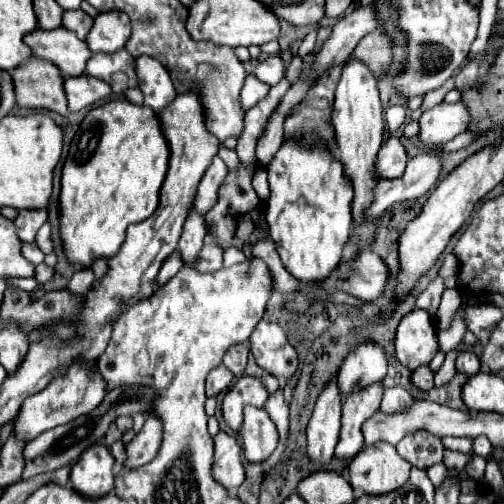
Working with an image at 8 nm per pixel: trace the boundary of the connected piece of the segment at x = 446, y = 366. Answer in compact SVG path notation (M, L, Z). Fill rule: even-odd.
M453 349L451 353L447 353L447 357L445 357L445 363L441 365L441 369L435 373L435 385L439 387L439 385L445 385L447 381L451 381L453 379L453 375L457 373L457 367L455 367L455 359L457 359L457 349Z

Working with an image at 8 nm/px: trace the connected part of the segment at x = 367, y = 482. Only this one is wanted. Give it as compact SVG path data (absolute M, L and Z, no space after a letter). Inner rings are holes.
M379 443L377 447L369 447L359 451L351 463L349 463L349 483L353 485L353 489L361 489L367 495L387 495L399 487L403 487L409 479L409 471L411 465L401 459L395 451L393 445L389 443Z

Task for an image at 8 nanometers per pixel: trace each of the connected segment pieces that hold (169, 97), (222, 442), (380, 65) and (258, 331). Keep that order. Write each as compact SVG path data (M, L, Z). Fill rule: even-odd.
M141 55L135 59L135 73L137 73L137 85L145 95L145 105L153 111L161 111L161 107L167 107L175 99L173 83L169 79L169 71L165 67L149 57Z
M219 431L215 437L215 479L225 485L231 493L239 489L245 481L245 467L241 461L241 445L235 437L225 431Z
M377 27L357 43L355 51L349 55L349 61L353 59L365 63L379 81L393 63L393 41L387 37L383 27Z
M259 321L249 337L249 343L251 353L263 371L281 379L283 383L287 383L295 375L299 367L297 351L287 341L283 329L277 323Z

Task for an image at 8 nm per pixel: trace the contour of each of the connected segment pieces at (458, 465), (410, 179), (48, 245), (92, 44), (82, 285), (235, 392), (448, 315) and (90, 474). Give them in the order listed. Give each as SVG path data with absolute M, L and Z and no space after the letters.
M445 451L445 467L447 469L455 469L455 471L463 471L471 461L473 461L473 453L457 453L457 451Z
M421 153L417 157L411 157L401 177L381 179L369 215L381 217L383 211L397 201L419 199L425 195L439 181L441 165L441 157L435 153Z
M47 221L43 227L41 227L41 231L39 231L39 235L37 235L37 247L45 253L45 255L49 255L51 251L53 251L53 239L51 239L51 223Z
M121 11L99 13L93 19L93 27L87 35L87 45L93 53L115 53L123 49L125 39L129 39L131 19Z
M83 267L83 269L77 271L77 273L73 275L73 279L67 283L67 289L73 291L73 293L87 293L89 287L93 285L93 281L95 281L93 271L91 271L89 267Z
M241 377L235 381L235 385L227 391L221 411L225 417L225 423L239 433L243 425L243 407L253 405L253 407L265 407L269 399L269 393L265 385L255 379L255 377Z
M447 291L443 293L443 299L441 299L441 305L435 313L435 319L437 319L437 327L439 329L447 329L449 323L452 322L456 310L461 305L461 299L458 291Z
M95 443L93 447L85 449L71 471L71 487L87 497L99 499L113 491L113 465L115 459L107 447Z

